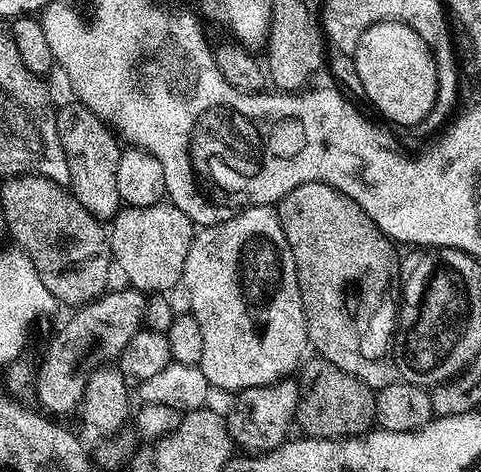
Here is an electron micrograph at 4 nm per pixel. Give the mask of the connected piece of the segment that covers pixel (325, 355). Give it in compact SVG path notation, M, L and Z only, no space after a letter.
M319 181L288 191L276 212L292 251L302 310L306 312L306 336L313 352L340 371L348 371L369 389L383 389L396 373L388 360L392 329L382 321L374 325L374 321L392 297L395 246L348 195Z

